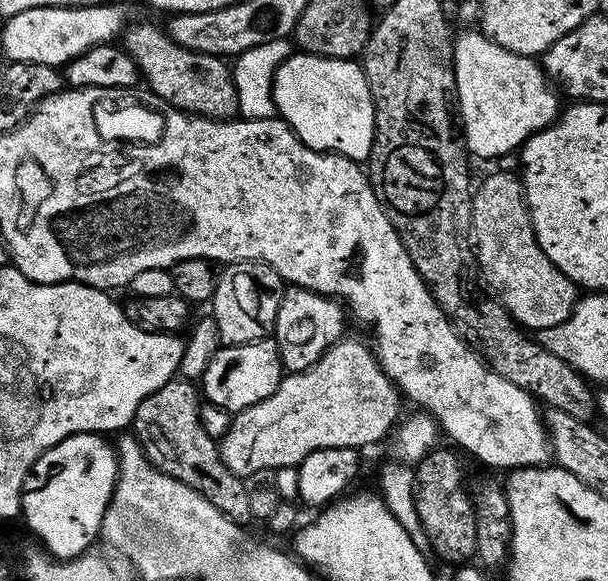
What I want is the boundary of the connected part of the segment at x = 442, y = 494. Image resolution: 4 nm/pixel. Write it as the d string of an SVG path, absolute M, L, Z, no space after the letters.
M433 448L428 451L422 459L418 460L413 467L414 471L414 500L416 502L416 516L420 516L420 524L424 528L424 536L426 537L426 545L438 558L443 558L446 562L454 562L453 564L466 564L471 561L476 555L476 516L474 515L474 503L472 501L471 491L468 489L468 482L466 486L466 474L462 471L462 462L457 458L459 455L453 449L440 450L441 448Z

